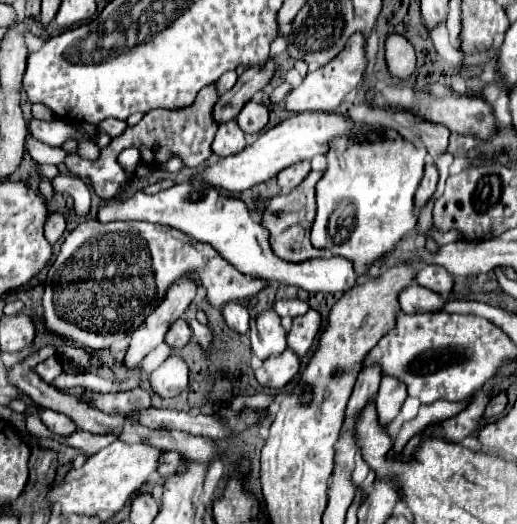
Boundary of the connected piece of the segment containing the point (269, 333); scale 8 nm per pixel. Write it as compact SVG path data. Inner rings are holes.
M275 310L259 312L251 320L251 352L265 360L269 356L277 356L287 348L287 332L281 326L281 318L275 314Z

